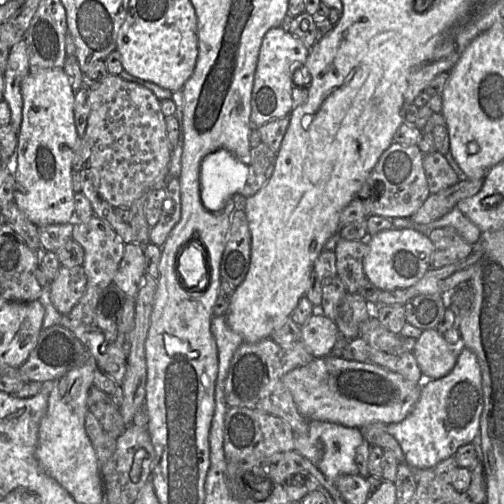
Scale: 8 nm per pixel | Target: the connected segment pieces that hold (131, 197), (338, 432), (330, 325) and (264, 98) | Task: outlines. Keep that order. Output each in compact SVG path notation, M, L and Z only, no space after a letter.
M108 74L95 87L89 88L88 101L90 113L83 138L87 143L88 151L85 167L93 171L99 182L99 190L109 204L113 207L130 208L157 182L171 179L169 165L172 151L167 136L165 116L161 110L161 101L146 87L112 74Z
M313 420L309 422L308 433L324 444L325 452L317 468L327 480L334 482L341 475L358 475L359 473L365 478L370 476L367 466L357 466L355 462L356 449L365 441L360 428L349 428L335 423Z
M311 314L301 327L301 342L314 358L327 357L337 340L337 326L324 315Z
M281 27L268 30L265 34L258 57L251 95L250 120L253 127L290 115L294 109L292 74L304 65L308 49L299 38Z

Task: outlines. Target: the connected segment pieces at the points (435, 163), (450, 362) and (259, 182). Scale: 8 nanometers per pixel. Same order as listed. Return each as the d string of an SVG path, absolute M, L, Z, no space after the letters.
M438 151L424 155L423 167L430 194L438 193L460 181L446 157Z
M435 329L423 330L416 339L413 355L425 379L439 379L455 366L462 341L449 344Z
M266 144L251 149L248 163L248 177L240 194L246 198L254 196L267 183L273 174L277 152Z

